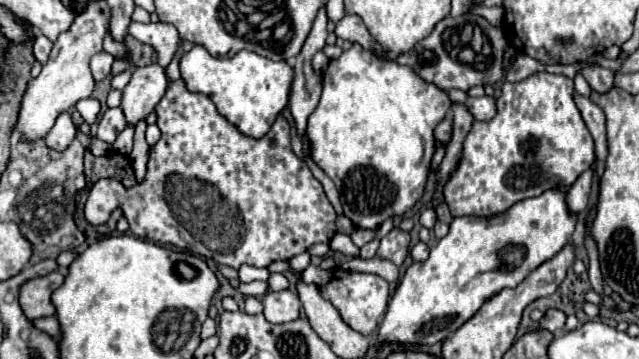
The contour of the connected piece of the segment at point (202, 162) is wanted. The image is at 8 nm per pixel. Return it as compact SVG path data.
M182 79L170 81L166 95L156 107L156 115L162 137L150 149L146 179L130 189L116 179L96 181L84 207L84 217L90 225L106 223L108 215L120 207L136 237L162 245L176 245L234 269L240 269L244 263L268 267L278 259L288 261L294 255L308 251L314 243L330 243L336 235L336 211L310 167L292 151L290 125L282 115L276 117L262 139L248 137L224 119L206 95L190 93Z

